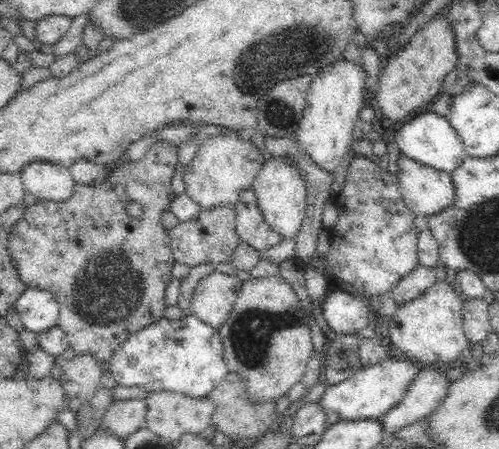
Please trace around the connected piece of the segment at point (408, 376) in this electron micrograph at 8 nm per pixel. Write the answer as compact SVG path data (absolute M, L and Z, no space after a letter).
M388 356L373 366L361 367L351 373L349 378L330 385L324 390L319 403L325 410L339 414L339 418L347 420L377 419L387 414L403 398L411 382L423 366L412 360L398 360Z

